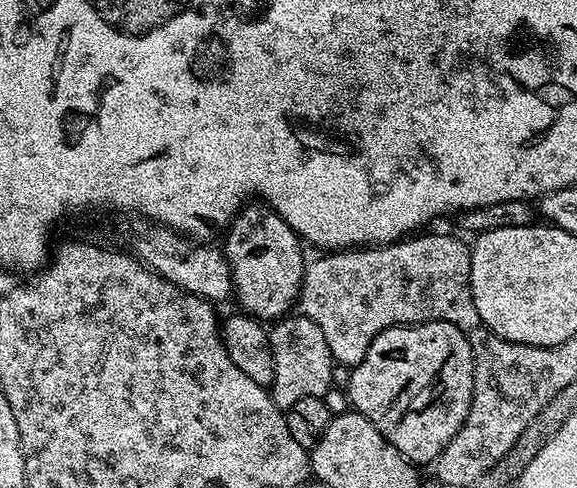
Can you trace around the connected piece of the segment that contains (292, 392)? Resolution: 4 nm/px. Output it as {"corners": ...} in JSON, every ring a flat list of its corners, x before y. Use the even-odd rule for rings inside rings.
{"corners":[[294,312,275,321,268,333,274,365,274,379,268,389,270,399,278,405,279,410,285,412,292,408,292,404,296,404,296,400,304,400,304,396,324,398,335,385,336,363,330,355,328,340,324,340,324,332,320,332,318,325,312,324,312,320,302,313]]}

